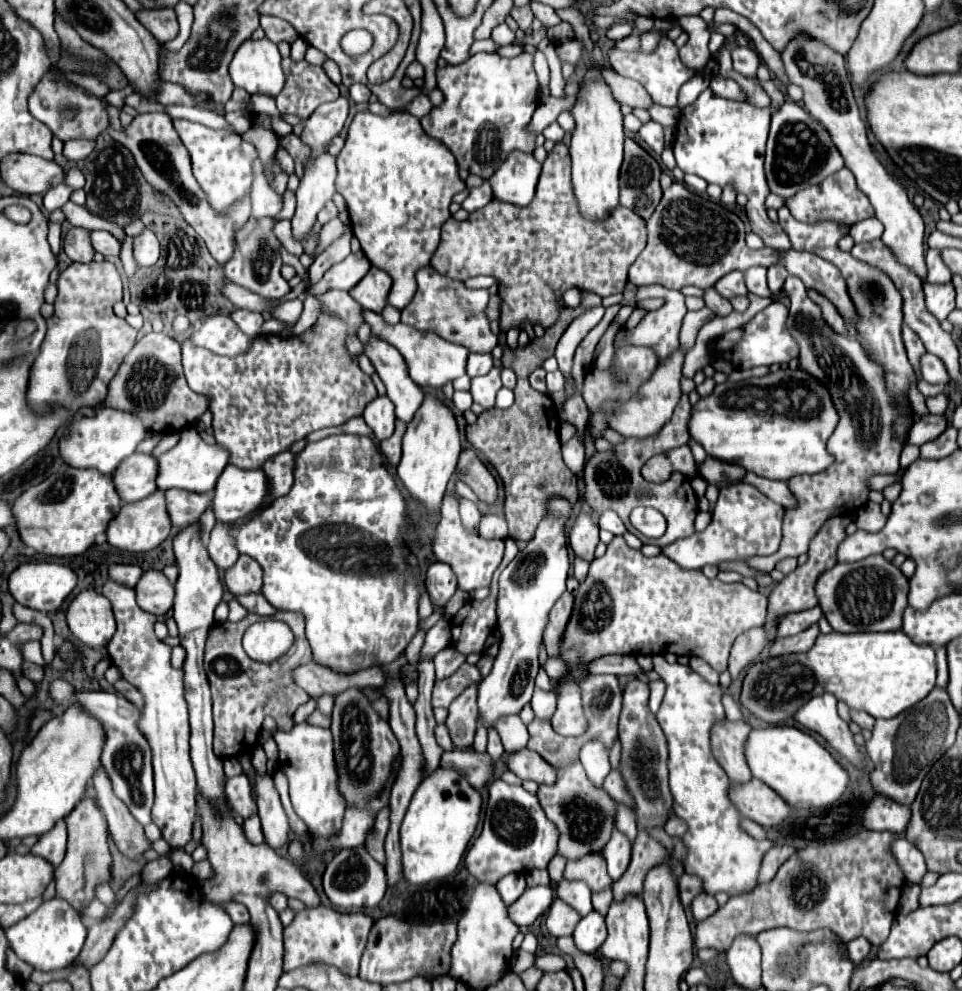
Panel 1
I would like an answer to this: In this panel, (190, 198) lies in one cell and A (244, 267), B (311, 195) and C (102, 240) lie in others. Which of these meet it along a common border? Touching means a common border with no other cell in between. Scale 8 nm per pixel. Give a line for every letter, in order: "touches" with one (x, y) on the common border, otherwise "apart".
A: touches (235, 243)
B: apart
C: apart

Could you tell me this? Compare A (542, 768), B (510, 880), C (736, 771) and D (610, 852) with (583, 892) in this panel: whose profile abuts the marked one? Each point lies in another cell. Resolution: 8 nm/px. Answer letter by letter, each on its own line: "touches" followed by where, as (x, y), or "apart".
A: apart
B: apart
C: apart
D: apart

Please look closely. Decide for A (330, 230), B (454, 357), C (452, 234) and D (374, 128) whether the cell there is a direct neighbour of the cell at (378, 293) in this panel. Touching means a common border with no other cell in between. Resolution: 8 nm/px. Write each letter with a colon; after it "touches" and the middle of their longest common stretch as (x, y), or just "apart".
A: apart
B: touches (371, 310)
C: apart
D: touches (390, 278)

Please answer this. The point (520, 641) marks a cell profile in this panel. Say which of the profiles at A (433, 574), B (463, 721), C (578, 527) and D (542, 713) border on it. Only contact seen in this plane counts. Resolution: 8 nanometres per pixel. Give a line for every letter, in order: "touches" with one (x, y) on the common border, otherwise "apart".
A: apart
B: touches (476, 702)
C: touches (568, 547)
D: touches (532, 695)

